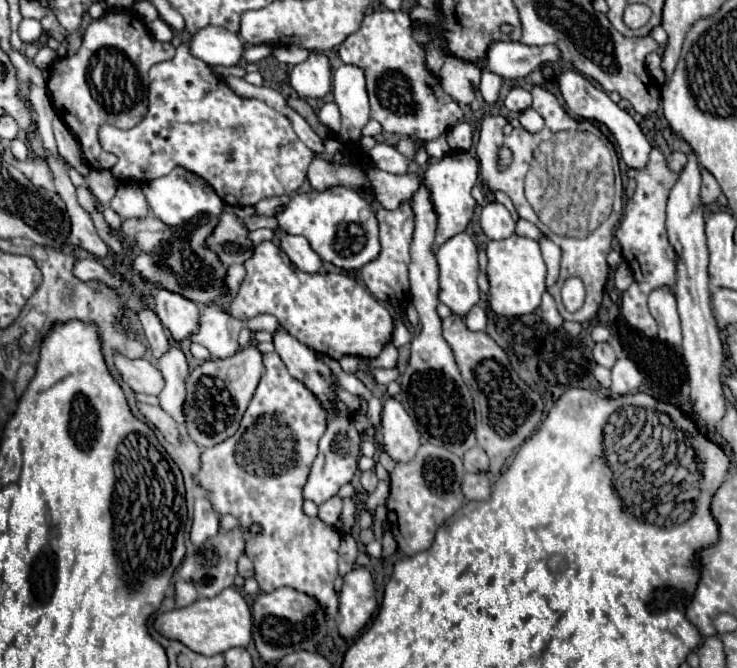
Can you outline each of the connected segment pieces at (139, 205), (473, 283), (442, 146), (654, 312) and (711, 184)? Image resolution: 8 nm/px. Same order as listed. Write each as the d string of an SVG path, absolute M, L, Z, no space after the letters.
M123 186L117 188L117 196L111 200L111 208L125 220L125 218L145 218L149 214L147 200L141 188Z
M465 232L453 236L437 250L437 264L439 264L439 284L441 284L439 300L447 304L453 310L453 314L465 318L467 312L479 302L479 286L477 286L479 262L477 262L475 242Z
M443 136L439 140L435 140L435 142L431 142L431 144L425 144L425 148L427 148L431 160L439 160L439 158L443 158L449 152L449 146L447 146Z
M659 288L649 296L651 316L659 326L659 340L667 342L673 348L681 346L681 320L677 314L675 296L667 288Z
M701 168L701 178L703 178L703 182L701 182L701 200L703 200L705 206L709 206L711 202L717 200L717 196L721 194L721 188L719 188L717 180L713 178L713 174L709 174L705 168Z

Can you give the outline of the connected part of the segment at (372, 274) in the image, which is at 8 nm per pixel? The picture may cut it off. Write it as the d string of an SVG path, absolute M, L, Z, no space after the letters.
M411 198L401 202L399 208L395 210L385 210L379 208L377 210L377 220L379 220L379 242L381 242L381 252L375 260L367 262L361 268L361 276L365 286L369 288L369 292L381 300L387 302L395 308L395 312L399 316L403 316L403 304L407 302L407 294L409 294L409 246L411 246L411 238L413 238L413 228L415 228L415 214L411 208Z

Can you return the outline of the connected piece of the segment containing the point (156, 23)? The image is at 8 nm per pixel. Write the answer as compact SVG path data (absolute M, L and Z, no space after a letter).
M161 18L153 20L147 28L149 28L149 32L151 32L157 40L161 40L161 42L171 42L171 38L173 38L173 30L171 30L169 24L165 24Z

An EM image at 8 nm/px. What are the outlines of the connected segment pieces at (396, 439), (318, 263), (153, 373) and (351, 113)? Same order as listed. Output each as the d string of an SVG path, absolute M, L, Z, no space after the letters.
M395 398L385 402L381 420L383 448L393 458L393 462L409 462L419 448L419 432L413 420Z
M287 234L285 238L281 238L281 250L303 272L317 274L323 268L323 260L319 258L319 254L309 246L309 242L303 236Z
M117 354L115 356L115 364L117 370L121 372L123 380L139 394L151 394L151 396L159 396L165 382L163 382L163 374L159 372L159 368L155 364L151 364L149 360L127 360L125 356Z
M343 64L333 72L333 102L341 112L341 140L345 144L357 142L369 122L369 98L361 68Z

